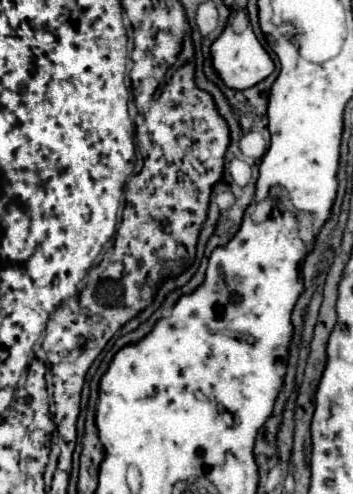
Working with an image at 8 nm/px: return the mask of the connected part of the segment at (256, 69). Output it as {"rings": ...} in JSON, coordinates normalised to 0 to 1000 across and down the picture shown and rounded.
{"rings":[[[657,40],[646,45],[646,53],[623,69],[623,77],[601,89],[601,126],[606,126],[606,142],[640,166],[640,174],[669,178],[669,182],[697,182],[697,178],[742,166],[776,142],[776,126],[765,117],[765,109],[742,97],[742,89],[731,85],[714,57],[686,53],[686,61],[669,65],[657,53]]]}

